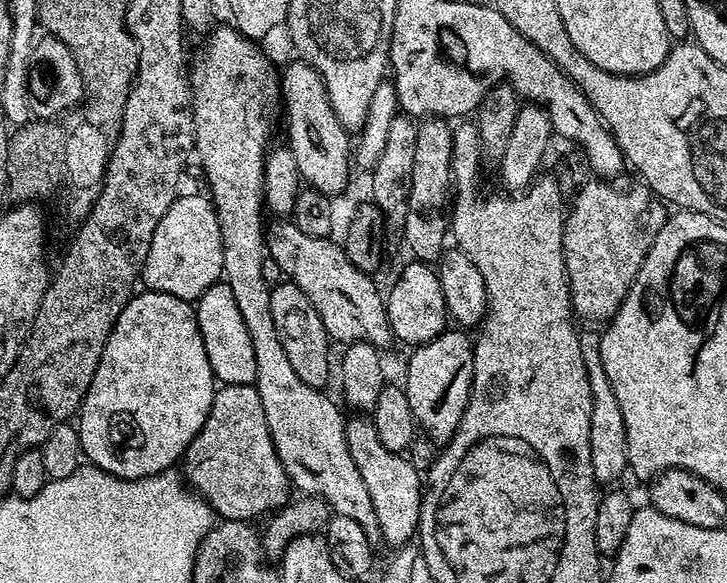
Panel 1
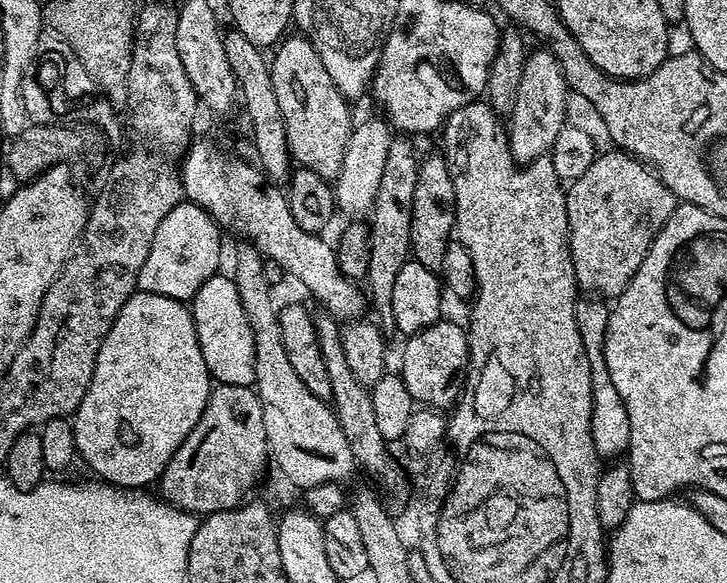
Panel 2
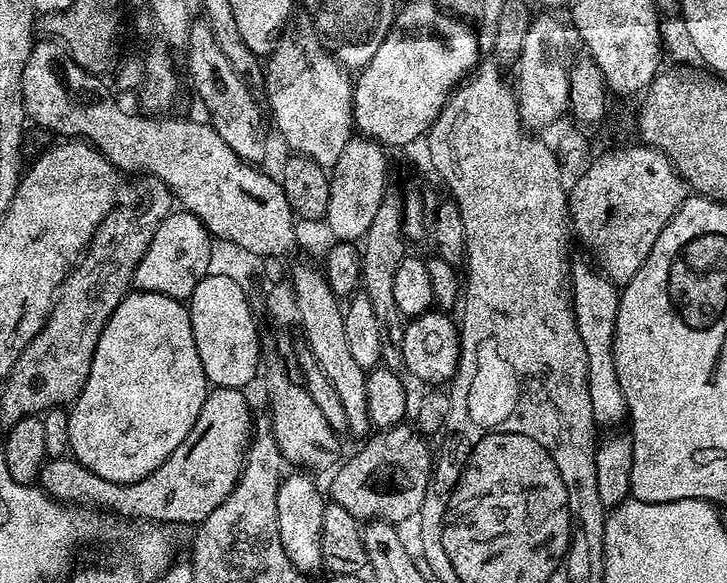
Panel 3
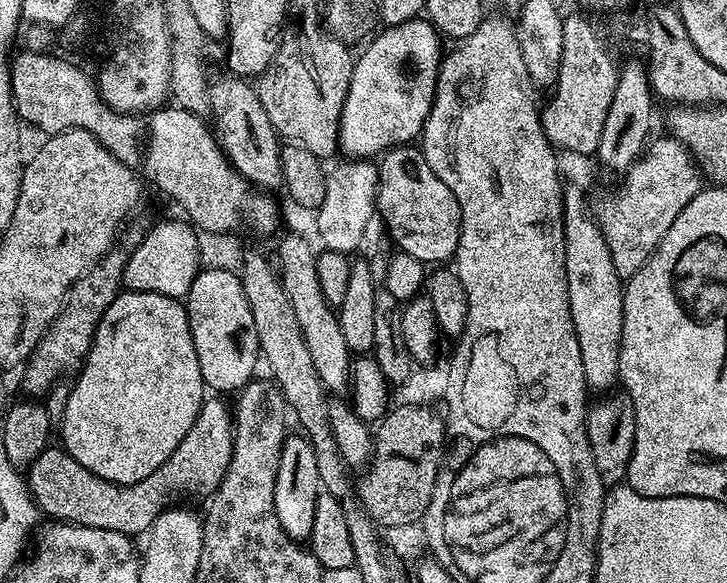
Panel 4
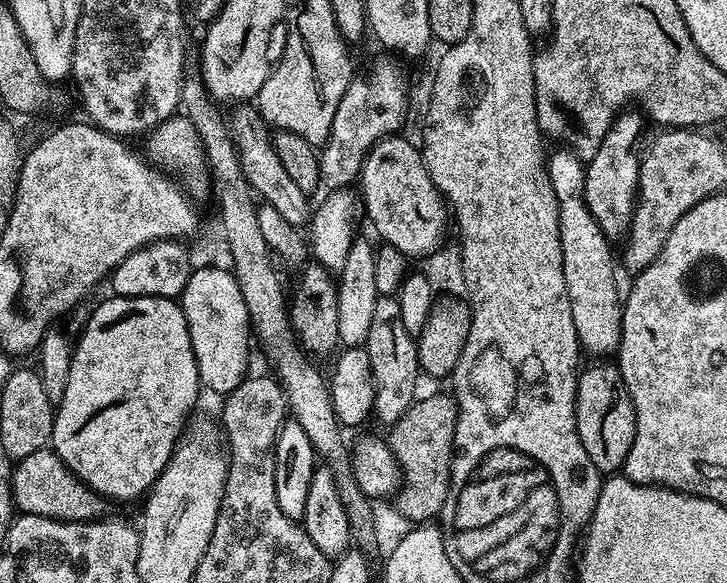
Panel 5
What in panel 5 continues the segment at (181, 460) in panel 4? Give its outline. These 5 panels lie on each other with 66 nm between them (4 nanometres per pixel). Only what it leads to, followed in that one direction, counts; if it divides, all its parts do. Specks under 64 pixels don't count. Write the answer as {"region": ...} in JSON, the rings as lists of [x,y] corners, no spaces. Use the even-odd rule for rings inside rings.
{"region":[[[51,447],[42,450],[34,450],[34,454],[29,454],[27,458],[15,461],[14,467],[10,472],[12,481],[12,500],[15,507],[25,516],[41,516],[51,520],[63,520],[66,524],[86,524],[89,520],[98,520],[105,515],[104,504],[105,497],[96,493],[86,482],[82,482],[76,476],[76,473],[62,462],[62,458],[53,452]]]}

